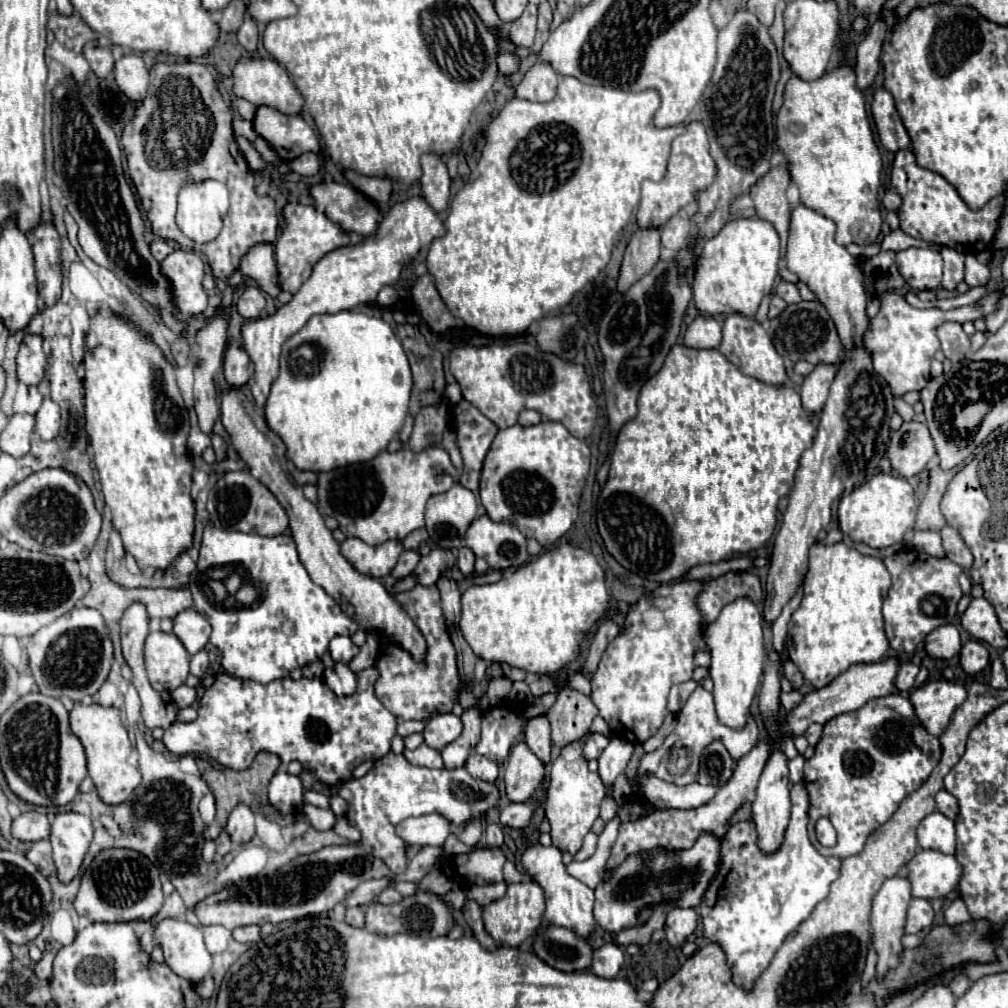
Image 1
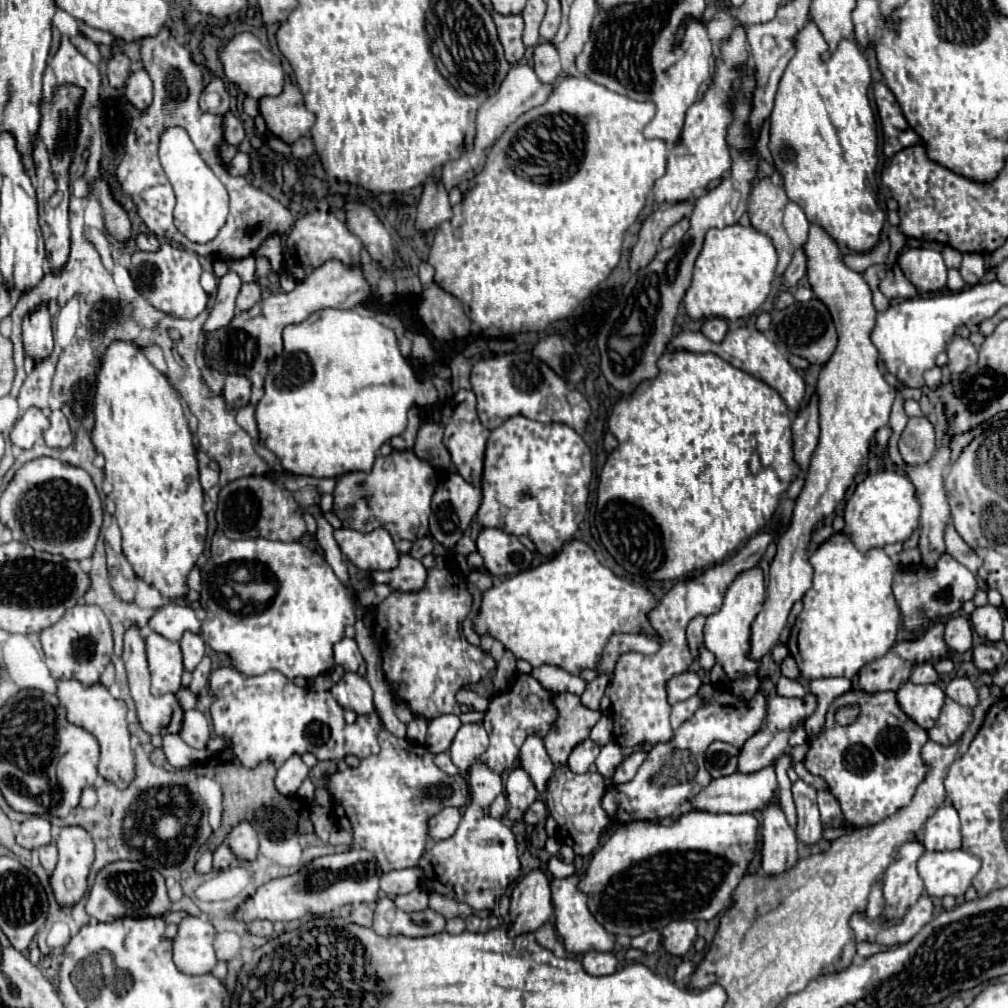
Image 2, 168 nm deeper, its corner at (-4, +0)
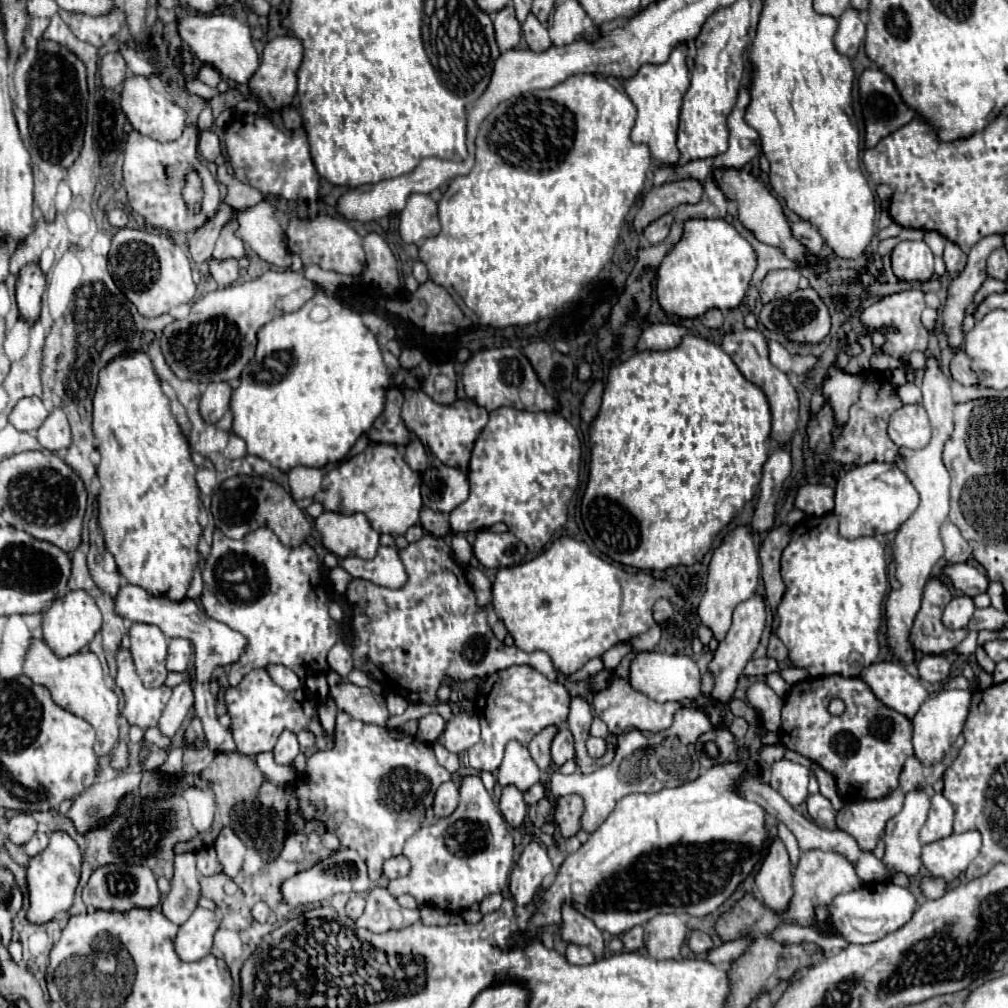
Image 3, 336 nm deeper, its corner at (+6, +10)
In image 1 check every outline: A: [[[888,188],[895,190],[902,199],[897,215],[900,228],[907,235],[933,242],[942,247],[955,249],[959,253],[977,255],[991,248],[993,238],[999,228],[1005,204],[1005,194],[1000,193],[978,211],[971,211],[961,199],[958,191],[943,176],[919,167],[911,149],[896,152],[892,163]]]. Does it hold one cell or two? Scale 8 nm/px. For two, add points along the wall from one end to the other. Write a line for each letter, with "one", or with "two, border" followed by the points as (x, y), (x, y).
A: one

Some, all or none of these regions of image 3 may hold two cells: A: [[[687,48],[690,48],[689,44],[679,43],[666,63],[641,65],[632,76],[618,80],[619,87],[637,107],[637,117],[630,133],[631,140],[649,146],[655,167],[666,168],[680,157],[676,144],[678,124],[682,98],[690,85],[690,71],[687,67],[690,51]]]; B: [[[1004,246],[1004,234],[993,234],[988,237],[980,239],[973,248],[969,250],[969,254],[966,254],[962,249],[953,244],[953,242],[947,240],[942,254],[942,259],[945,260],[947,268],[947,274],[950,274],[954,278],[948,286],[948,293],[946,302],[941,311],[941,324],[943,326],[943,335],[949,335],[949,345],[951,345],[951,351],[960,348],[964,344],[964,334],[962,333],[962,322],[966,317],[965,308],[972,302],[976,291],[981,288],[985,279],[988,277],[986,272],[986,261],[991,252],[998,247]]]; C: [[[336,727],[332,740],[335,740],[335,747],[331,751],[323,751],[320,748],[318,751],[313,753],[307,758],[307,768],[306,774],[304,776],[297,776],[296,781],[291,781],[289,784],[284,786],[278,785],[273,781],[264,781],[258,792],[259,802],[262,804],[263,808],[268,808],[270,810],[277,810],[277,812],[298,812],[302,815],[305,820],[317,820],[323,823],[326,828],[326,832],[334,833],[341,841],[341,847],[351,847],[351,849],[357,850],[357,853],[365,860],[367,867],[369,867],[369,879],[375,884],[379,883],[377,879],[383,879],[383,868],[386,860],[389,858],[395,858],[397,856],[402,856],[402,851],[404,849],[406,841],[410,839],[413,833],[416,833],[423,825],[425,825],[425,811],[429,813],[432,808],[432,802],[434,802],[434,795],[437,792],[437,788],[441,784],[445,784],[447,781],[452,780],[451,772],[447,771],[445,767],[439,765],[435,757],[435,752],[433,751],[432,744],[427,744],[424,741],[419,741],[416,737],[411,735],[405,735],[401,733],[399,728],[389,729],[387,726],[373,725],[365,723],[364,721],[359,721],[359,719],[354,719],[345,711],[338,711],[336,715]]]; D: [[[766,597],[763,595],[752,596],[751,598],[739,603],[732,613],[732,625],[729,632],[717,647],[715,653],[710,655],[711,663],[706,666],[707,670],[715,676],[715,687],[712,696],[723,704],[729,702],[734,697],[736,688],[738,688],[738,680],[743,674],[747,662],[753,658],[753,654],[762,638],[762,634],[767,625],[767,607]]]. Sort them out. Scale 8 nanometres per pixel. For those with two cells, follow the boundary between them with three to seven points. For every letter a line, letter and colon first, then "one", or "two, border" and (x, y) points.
A: one
B: two, border (968, 254), (964, 267), (953, 276)
C: one
D: one

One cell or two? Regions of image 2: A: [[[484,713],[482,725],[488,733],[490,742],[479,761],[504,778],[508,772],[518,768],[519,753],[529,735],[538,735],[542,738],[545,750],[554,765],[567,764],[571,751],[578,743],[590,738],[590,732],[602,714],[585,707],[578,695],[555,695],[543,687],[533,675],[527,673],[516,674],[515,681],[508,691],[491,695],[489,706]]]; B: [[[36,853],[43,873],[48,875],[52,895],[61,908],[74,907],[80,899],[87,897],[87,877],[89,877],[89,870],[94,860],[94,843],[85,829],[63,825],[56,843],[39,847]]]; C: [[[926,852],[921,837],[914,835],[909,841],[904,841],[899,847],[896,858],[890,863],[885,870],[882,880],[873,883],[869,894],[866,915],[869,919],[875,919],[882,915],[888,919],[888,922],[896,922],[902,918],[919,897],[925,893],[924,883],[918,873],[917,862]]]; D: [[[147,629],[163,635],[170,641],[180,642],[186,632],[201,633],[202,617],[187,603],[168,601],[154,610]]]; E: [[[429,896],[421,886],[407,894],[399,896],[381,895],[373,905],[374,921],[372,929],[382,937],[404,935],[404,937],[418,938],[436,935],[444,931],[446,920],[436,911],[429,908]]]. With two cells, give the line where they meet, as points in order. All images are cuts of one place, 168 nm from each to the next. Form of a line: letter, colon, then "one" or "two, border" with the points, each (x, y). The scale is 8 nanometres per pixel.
A: two, border (555, 695), (554, 704), (557, 716), (543, 738)
B: two, border (55, 843), (57, 859), (49, 875)
C: two, border (882, 880), (884, 906), (881, 914)
D: one
E: two, border (393, 897), (394, 904), (409, 913), (428, 908)

